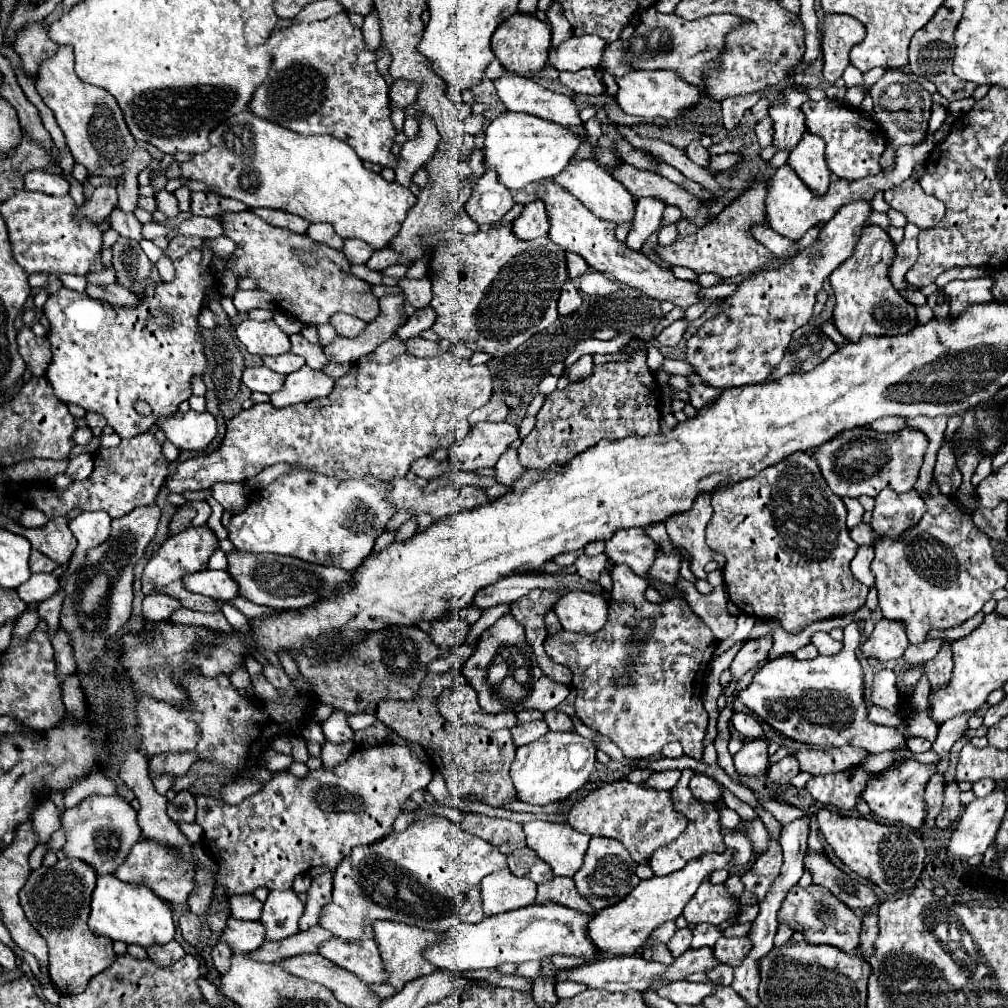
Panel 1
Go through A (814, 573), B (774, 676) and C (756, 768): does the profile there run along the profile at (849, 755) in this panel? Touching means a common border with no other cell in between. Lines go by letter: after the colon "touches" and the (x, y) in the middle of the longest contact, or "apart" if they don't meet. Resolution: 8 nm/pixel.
A: apart
B: touches (840, 746)
C: apart

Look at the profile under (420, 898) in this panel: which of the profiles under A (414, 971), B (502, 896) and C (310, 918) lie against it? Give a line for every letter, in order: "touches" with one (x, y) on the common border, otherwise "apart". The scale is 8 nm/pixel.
A: touches (405, 924)
B: touches (479, 889)
C: touches (330, 900)

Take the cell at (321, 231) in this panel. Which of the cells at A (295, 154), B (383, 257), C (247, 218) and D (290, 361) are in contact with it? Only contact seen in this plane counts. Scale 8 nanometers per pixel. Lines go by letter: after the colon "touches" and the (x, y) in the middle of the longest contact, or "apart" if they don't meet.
A: touches (333, 227)
B: apart
C: touches (322, 243)
D: apart

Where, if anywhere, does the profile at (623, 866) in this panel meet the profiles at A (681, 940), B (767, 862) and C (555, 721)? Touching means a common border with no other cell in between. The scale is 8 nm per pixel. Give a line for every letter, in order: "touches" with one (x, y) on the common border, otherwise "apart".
A: apart
B: apart
C: apart

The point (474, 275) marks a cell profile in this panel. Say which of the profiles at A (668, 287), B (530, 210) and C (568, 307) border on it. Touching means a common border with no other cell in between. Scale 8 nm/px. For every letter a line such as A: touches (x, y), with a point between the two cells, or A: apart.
A: touches (557, 244)
B: touches (522, 238)
C: touches (559, 297)

